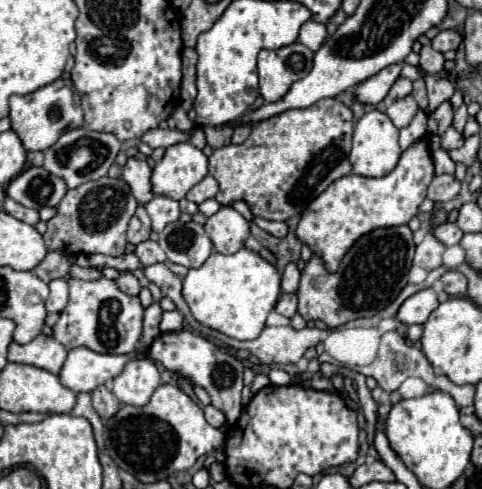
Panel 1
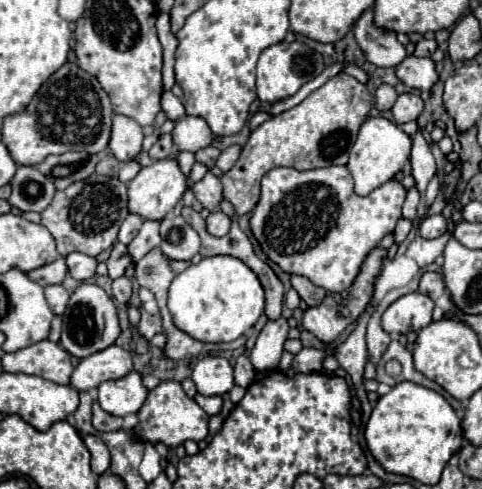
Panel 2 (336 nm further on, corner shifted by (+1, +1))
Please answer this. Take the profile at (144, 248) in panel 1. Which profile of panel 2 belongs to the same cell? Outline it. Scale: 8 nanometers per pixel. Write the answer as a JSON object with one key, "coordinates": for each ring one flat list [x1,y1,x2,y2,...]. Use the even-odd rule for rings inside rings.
{"coordinates":[[115,242,113,244,113,250,111,250,111,256,109,256,109,260,105,262,107,264,107,274,109,274,109,278,119,278,119,276,123,276,125,274,125,268,129,266,129,262,131,262,131,258,129,258,129,254,127,254,127,246,125,244,121,244,121,242]]}

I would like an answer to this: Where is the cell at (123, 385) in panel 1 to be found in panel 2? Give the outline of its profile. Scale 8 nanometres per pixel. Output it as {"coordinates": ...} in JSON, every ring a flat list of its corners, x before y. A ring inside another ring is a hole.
{"coordinates":[[129,372,121,380,103,382,97,390,99,406,115,416,127,416,131,412,137,412,149,394,149,390,141,384,139,372]]}

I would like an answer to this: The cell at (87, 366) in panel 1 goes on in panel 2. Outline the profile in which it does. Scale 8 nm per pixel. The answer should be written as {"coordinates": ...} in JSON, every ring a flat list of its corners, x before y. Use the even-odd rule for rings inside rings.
{"coordinates":[[113,344,101,352,83,358,71,374,71,386,77,390,97,388,101,382,119,380,133,370,131,354]]}

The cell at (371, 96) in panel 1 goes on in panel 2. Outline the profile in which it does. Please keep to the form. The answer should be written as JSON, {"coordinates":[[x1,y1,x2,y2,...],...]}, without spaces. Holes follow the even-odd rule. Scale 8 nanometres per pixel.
{"coordinates":[[407,56,397,66,397,76,403,84,417,90,429,90,439,78,435,72,435,62,431,58,417,58,417,56]]}

